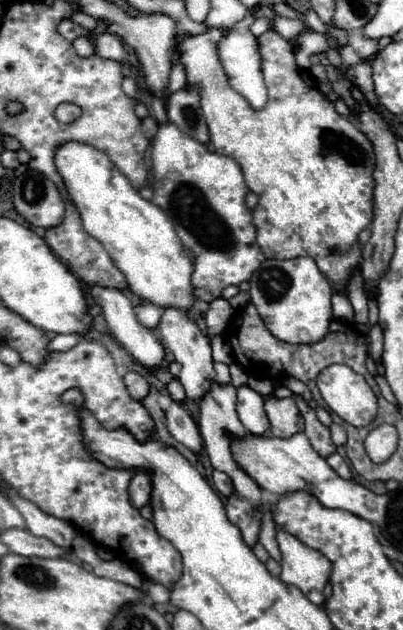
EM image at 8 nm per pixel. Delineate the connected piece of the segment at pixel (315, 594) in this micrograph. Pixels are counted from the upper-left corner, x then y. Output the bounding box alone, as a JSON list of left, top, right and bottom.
[277,531,329,605]

